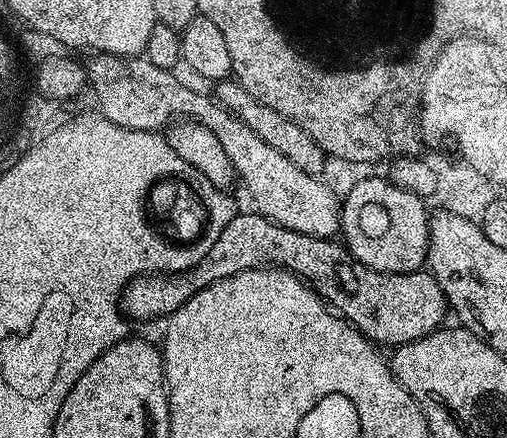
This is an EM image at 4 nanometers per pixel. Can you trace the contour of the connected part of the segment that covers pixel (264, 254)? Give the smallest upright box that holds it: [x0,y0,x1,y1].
[120,213,450,347]

